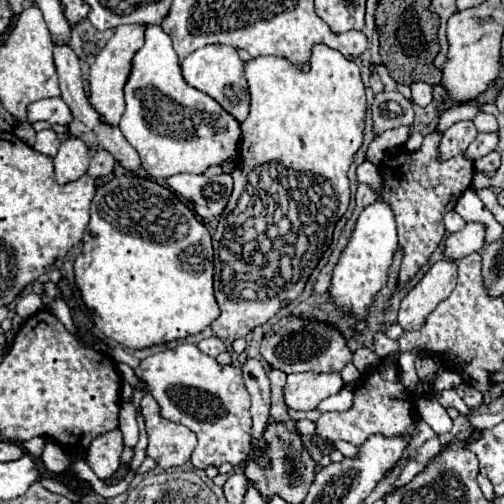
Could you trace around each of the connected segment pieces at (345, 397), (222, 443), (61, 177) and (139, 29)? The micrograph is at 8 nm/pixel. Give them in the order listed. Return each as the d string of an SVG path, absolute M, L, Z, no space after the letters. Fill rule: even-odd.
M344 387L344 389L338 391L336 395L324 399L316 409L322 411L322 413L324 413L324 411L348 411L348 409L352 407L352 399L354 399L352 389Z
M176 345L174 349L164 349L146 357L138 367L138 377L146 381L150 395L160 407L160 415L168 421L182 423L198 435L198 445L192 453L192 463L196 469L206 469L208 465L220 467L222 463L238 465L250 455L250 395L242 381L242 371L232 365L218 365L216 359L198 351L196 345Z
M76 137L62 141L54 157L54 179L58 183L70 183L80 179L90 165L90 149Z
M120 25L114 29L114 37L106 43L106 47L98 53L94 65L90 67L90 105L98 111L100 119L112 127L118 125L124 113L124 83L130 75L130 63L134 53L144 43L144 25Z

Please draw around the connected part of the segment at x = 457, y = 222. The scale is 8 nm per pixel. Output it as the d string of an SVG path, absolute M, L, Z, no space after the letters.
M450 211L450 213L444 215L444 225L446 225L448 233L456 233L456 231L460 231L466 225L466 221L456 211Z

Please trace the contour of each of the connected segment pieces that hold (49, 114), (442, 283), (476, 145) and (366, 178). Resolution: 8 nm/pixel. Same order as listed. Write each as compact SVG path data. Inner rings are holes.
M50 97L50 99L40 99L30 103L30 107L26 109L26 117L30 123L34 121L48 121L50 125L60 123L60 125L68 125L72 121L70 109L66 107L66 103L62 103L60 97Z
M438 261L434 263L426 275L418 281L414 289L402 299L398 309L398 323L404 331L418 331L426 321L428 313L436 309L440 301L444 301L452 289L456 287L456 263L454 261Z
M480 133L480 135L470 143L470 147L466 149L464 155L466 155L468 159L476 161L476 159L488 155L490 151L494 151L496 145L498 145L498 135L496 135L496 133Z
M364 161L356 169L358 183L366 183L378 197L382 195L382 175L380 175L380 165L374 165L370 161Z

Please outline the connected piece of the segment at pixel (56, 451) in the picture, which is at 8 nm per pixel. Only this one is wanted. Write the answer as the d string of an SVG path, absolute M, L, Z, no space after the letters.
M48 443L40 459L46 465L46 469L54 473L62 473L72 463L72 457L68 455L68 451L58 447L58 443Z

